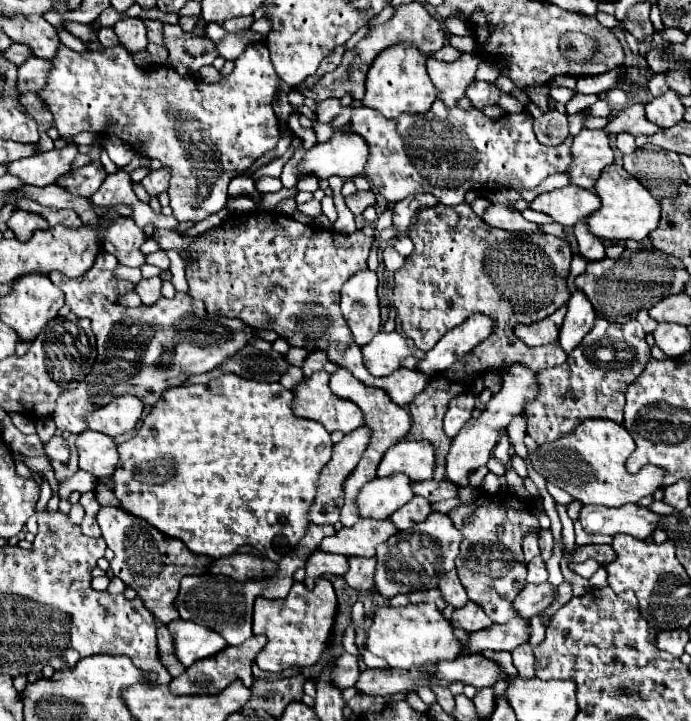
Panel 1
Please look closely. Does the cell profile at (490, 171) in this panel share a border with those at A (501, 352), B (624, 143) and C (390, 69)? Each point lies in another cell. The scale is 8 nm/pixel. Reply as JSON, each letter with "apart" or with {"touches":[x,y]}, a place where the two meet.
{"A":{"touches":[452,205]},"B":"apart","C":{"touches":[399,114]}}

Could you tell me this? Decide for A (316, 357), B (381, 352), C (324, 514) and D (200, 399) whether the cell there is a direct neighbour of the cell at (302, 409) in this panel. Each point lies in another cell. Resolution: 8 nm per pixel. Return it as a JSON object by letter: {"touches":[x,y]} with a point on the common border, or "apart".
{"A":{"touches":[319,370]},"B":"apart","C":{"touches":[354,429]},"D":{"touches":[307,418]}}

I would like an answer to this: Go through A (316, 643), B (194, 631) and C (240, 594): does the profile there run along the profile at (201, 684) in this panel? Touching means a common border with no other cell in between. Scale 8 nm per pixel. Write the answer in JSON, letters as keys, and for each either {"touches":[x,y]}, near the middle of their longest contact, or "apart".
{"A":{"touches":[263,646]},"B":{"touches":[206,657]},"C":{"touches":[242,643]}}

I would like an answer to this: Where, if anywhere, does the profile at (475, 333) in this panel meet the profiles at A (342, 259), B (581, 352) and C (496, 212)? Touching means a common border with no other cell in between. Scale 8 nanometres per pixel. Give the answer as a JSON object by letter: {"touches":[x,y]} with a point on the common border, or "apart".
{"A":{"touches":[423,372]},"B":"apart","C":"apart"}

